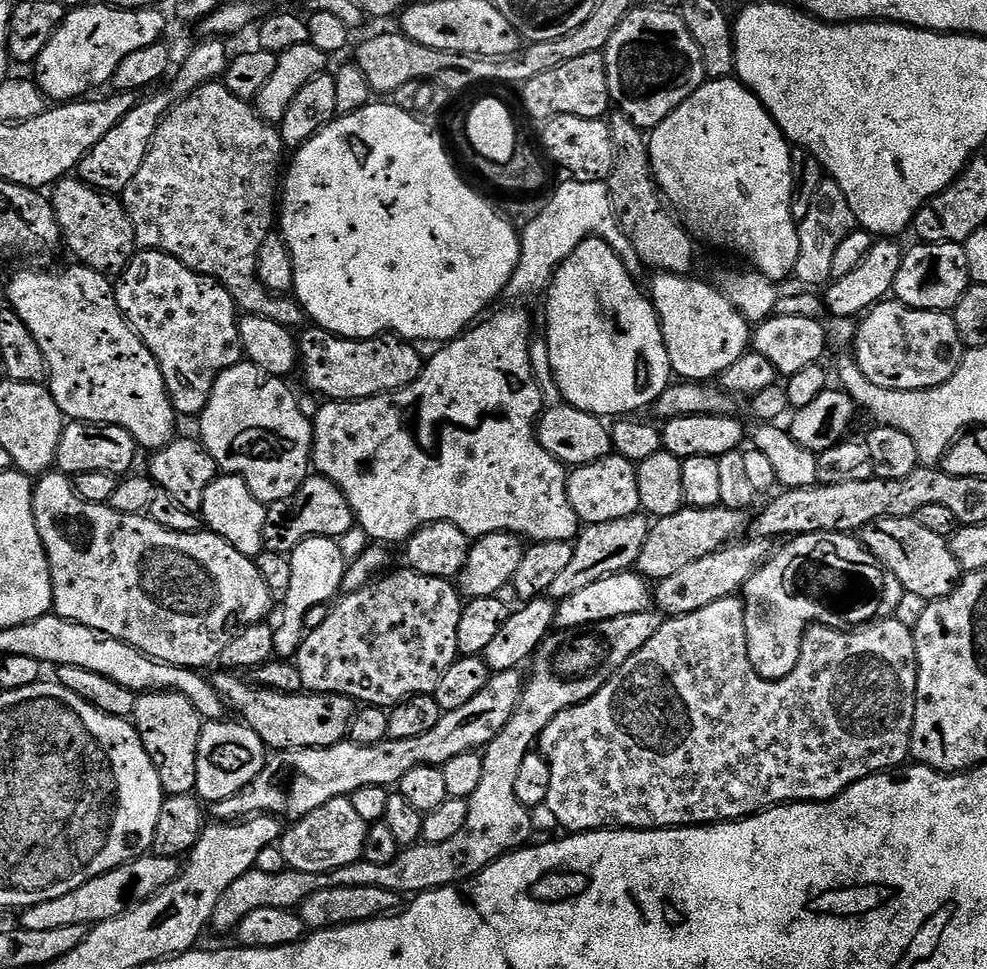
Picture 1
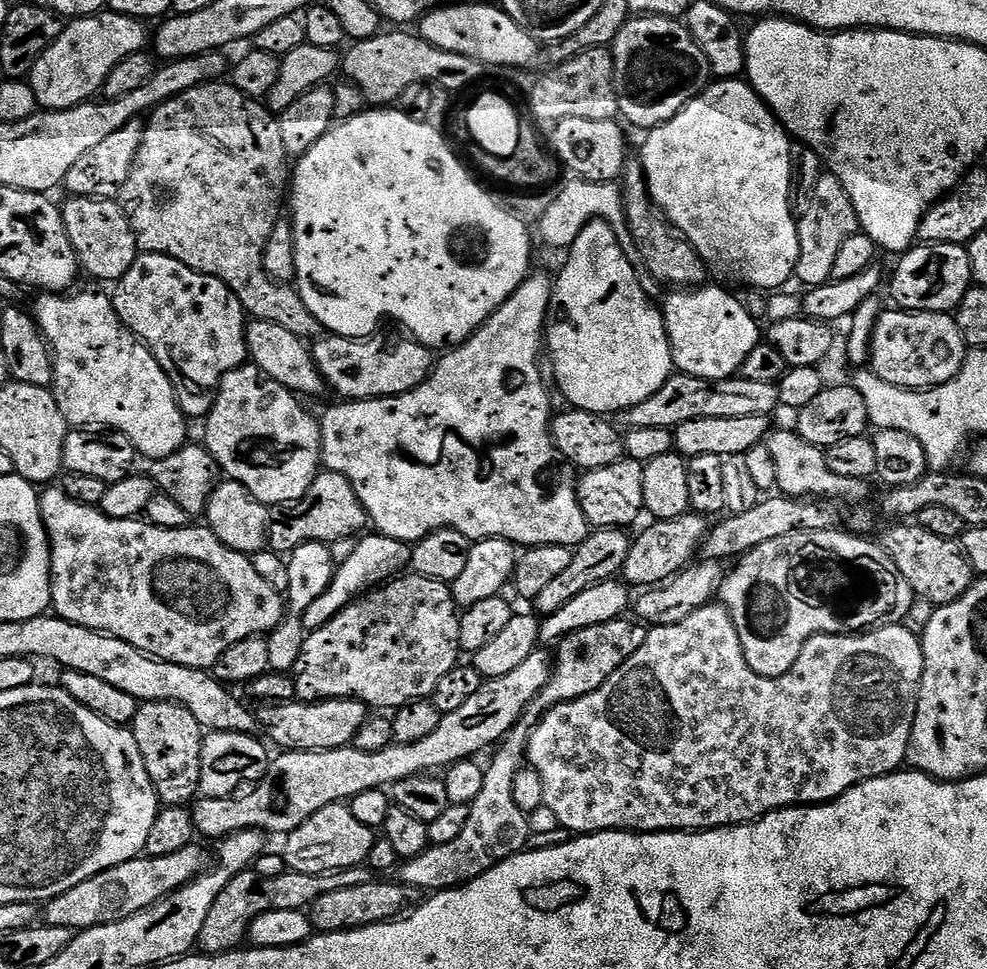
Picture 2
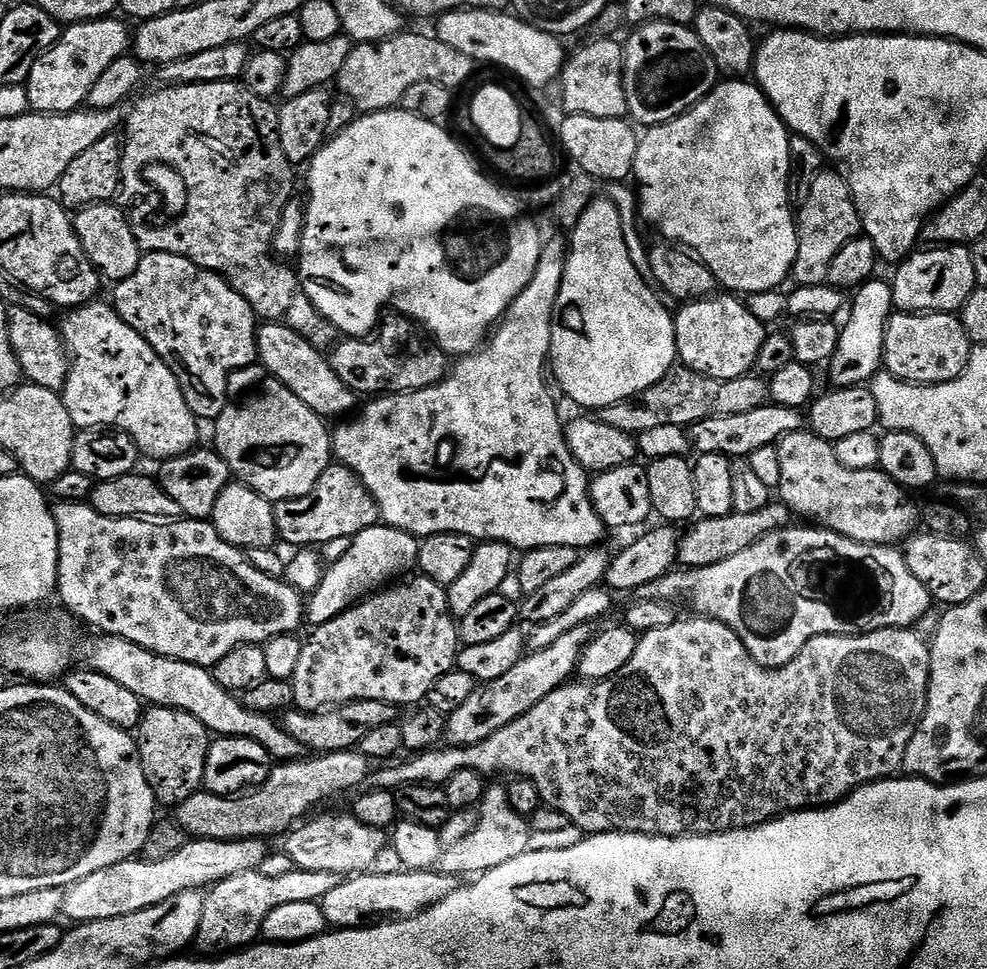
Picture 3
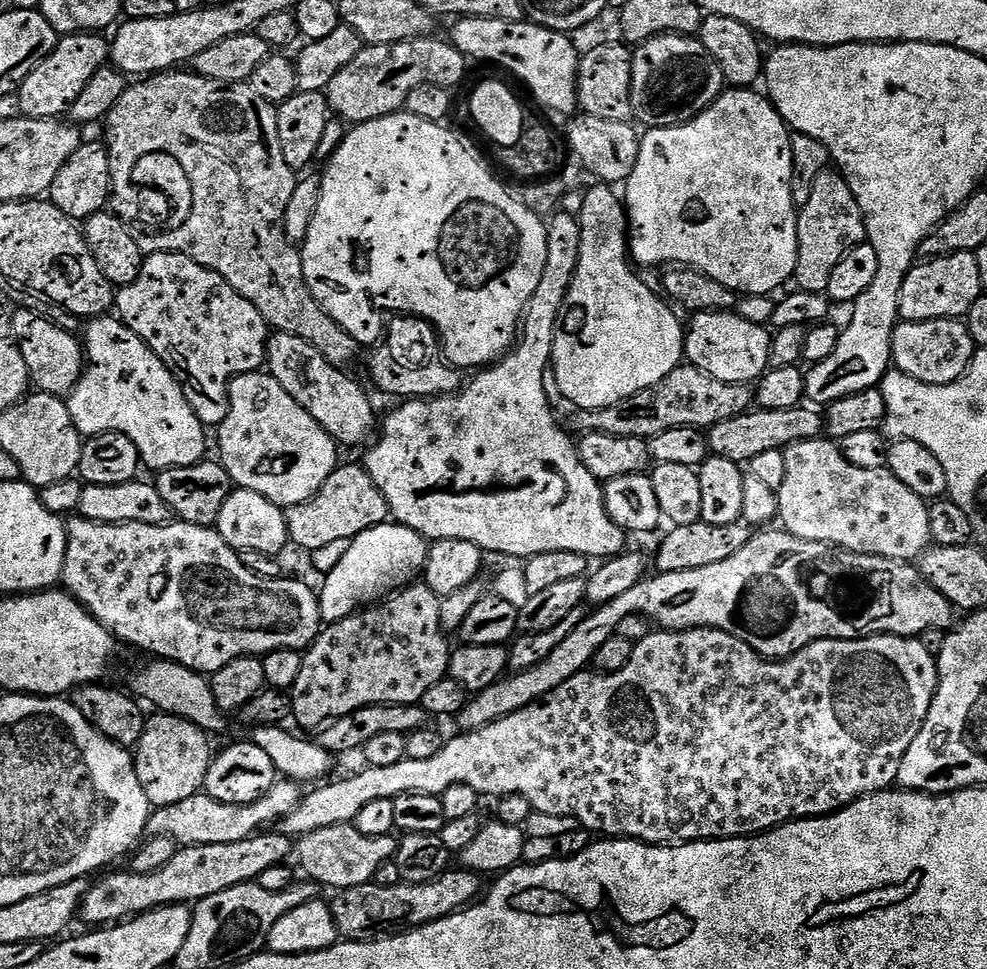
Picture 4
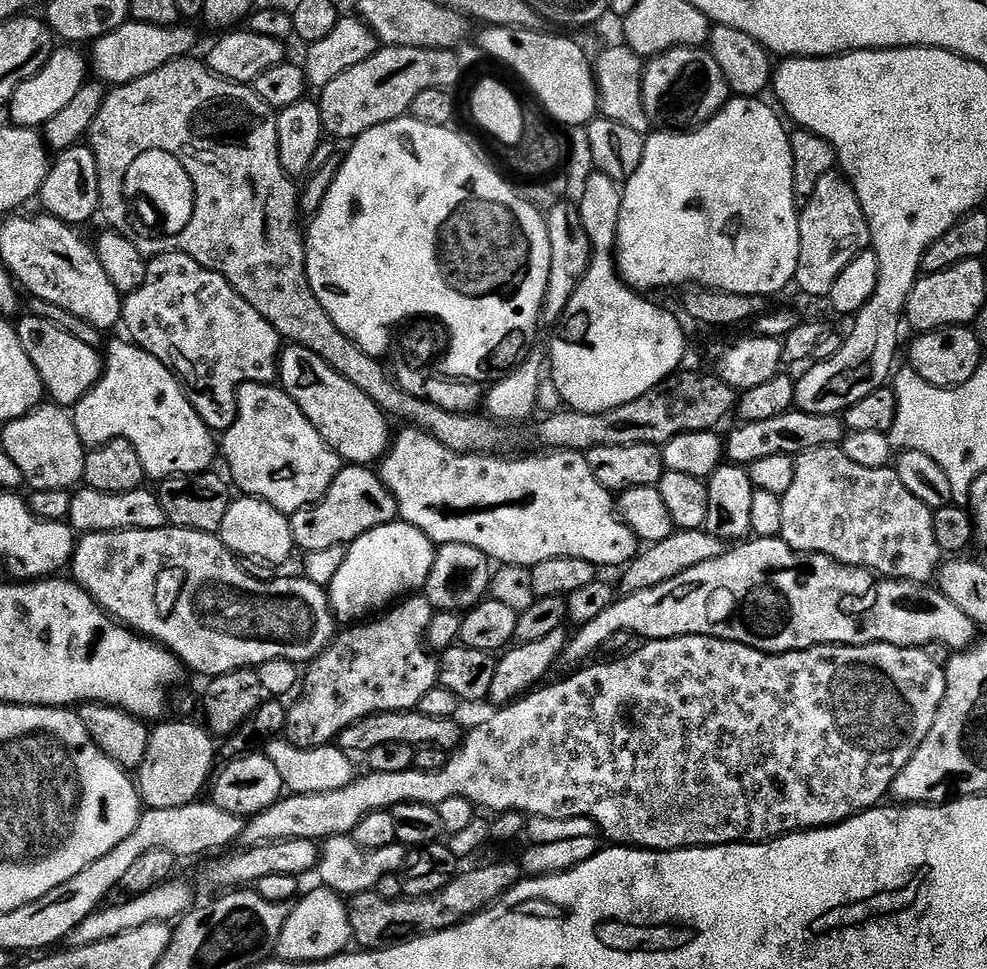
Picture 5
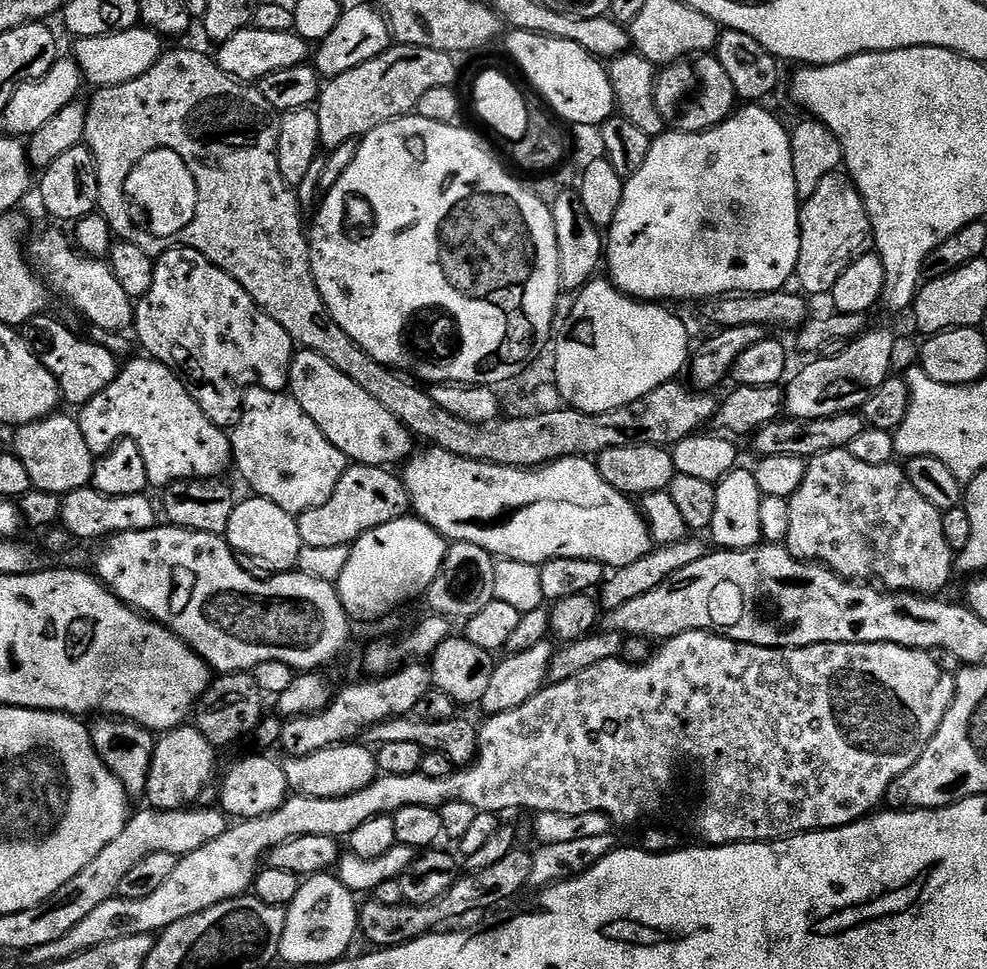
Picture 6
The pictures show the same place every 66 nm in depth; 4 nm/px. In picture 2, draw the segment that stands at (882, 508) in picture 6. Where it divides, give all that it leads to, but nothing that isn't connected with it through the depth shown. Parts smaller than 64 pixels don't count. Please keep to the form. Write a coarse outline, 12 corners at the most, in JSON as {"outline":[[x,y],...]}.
{"outline":[[799,432],[766,443],[785,496],[864,500],[869,481],[842,478]]}

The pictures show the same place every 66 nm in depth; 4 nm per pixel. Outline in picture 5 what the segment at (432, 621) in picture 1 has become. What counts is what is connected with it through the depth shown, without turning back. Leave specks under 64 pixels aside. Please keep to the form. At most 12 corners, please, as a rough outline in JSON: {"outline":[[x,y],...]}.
{"outline":[[412,594],[337,631],[288,704],[287,739],[333,743],[440,684]]}

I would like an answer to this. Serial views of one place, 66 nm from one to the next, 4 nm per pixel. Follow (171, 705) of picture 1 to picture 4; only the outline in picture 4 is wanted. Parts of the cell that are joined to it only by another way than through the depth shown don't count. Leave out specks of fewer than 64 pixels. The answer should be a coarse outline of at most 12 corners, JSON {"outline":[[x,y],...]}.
{"outline":[[152,714],[134,749],[153,809],[201,795],[209,733]]}

